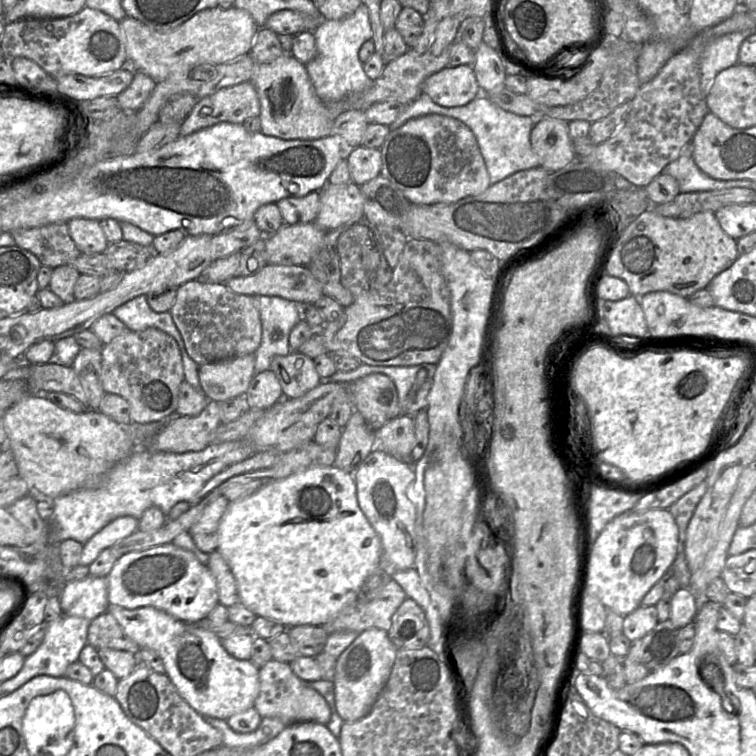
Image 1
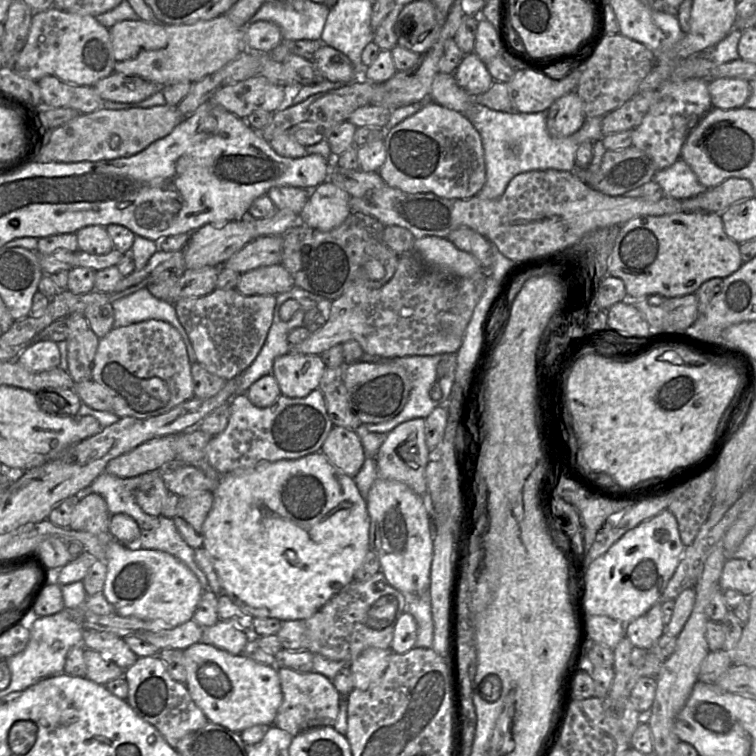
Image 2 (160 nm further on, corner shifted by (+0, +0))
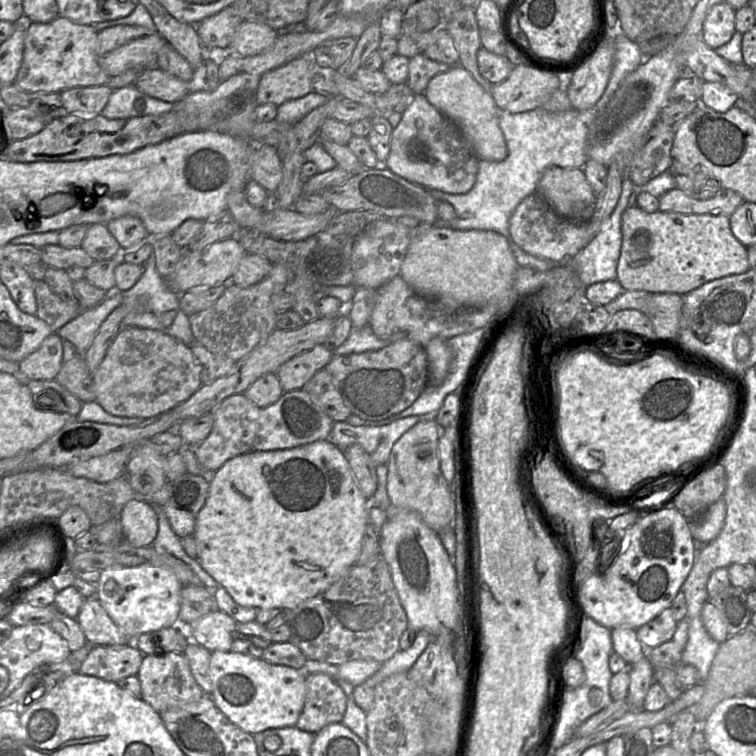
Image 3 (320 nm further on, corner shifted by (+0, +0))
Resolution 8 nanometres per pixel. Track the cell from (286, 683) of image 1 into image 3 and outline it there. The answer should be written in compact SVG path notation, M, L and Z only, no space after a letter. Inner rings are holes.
M324 673L306 674L306 695L296 728L316 734L323 727L342 723L347 707L344 691Z

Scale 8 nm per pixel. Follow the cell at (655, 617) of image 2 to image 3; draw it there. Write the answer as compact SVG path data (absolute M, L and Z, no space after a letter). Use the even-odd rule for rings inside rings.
M670 608L664 609L654 619L636 629L641 644L648 650L672 640L677 622Z

